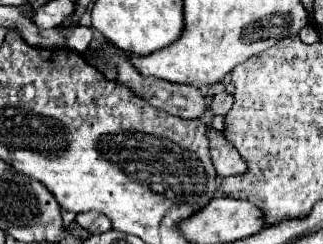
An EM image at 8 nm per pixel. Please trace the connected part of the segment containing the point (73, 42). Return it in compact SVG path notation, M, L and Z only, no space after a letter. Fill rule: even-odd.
M79 25L79 27L75 27L75 29L71 29L71 31L69 31L67 47L69 47L69 49L75 49L77 53L83 53L83 51L89 47L91 39L93 39L91 29L89 29L89 27L81 27L81 25Z

